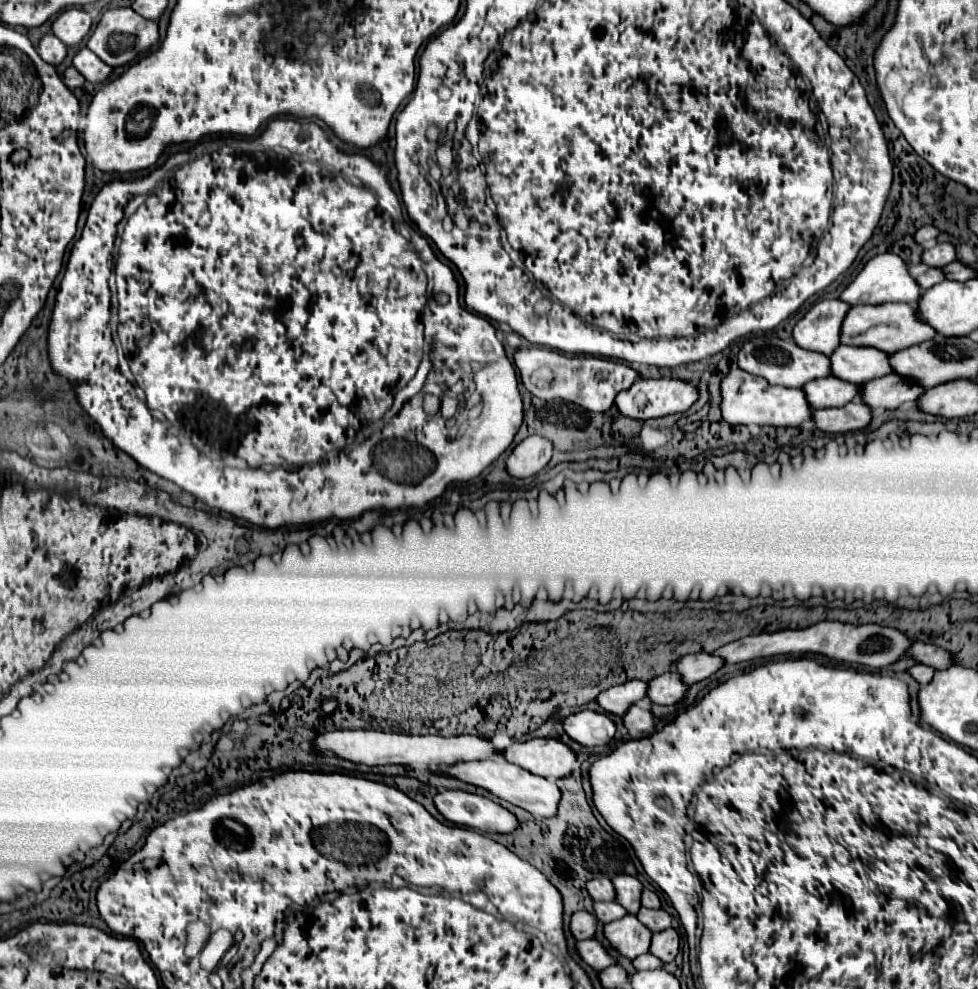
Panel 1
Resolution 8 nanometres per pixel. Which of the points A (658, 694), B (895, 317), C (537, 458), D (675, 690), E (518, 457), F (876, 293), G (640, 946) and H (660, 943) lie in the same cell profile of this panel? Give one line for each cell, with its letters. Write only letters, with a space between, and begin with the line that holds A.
A D
B
C E
F
G
H

